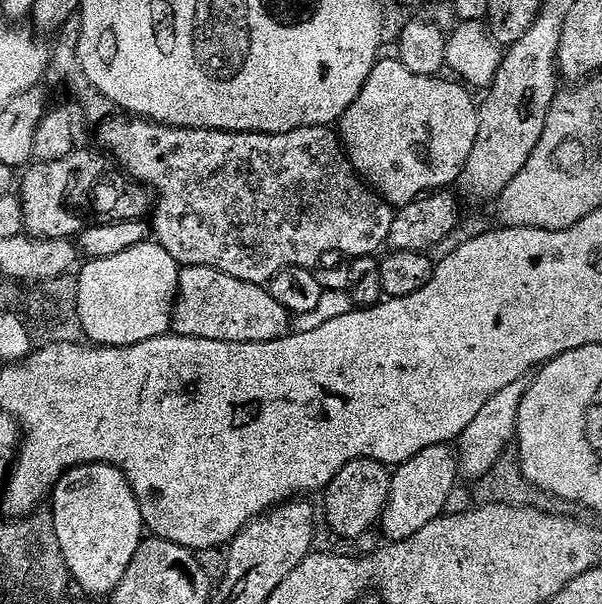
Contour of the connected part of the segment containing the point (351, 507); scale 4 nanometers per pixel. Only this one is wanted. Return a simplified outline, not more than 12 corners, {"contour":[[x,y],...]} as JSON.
{"contour":[[348,462],[324,490],[326,524],[358,540],[382,518],[391,469]]}

